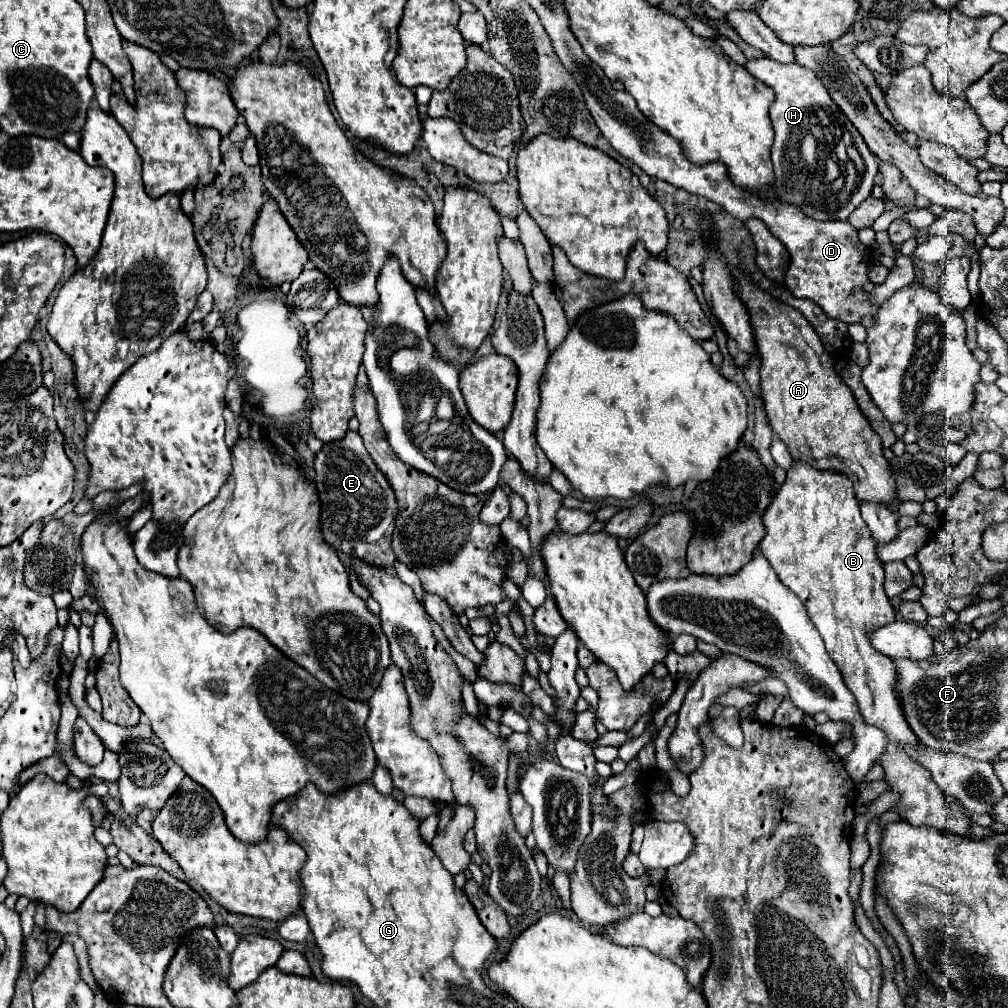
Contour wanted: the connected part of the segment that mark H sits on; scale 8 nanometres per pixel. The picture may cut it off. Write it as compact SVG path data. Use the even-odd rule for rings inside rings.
M772 58L748 60L744 68L776 92L776 102L770 106L770 120L776 134L772 162L778 200L802 208L802 212L816 220L846 220L870 196L878 174L878 160L864 144L860 132L856 132L854 124L832 102L824 84L808 68L780 64ZM832 162L836 162L838 176L842 178L840 186Z

